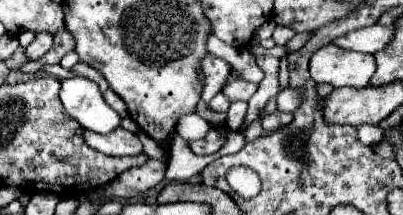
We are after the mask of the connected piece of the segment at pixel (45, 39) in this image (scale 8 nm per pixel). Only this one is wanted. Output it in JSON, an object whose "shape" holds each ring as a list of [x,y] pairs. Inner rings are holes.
{"shape":[[[38,33],[36,39],[24,49],[24,55],[30,59],[30,61],[38,61],[46,51],[50,51],[52,47],[52,35],[50,33]]]}

